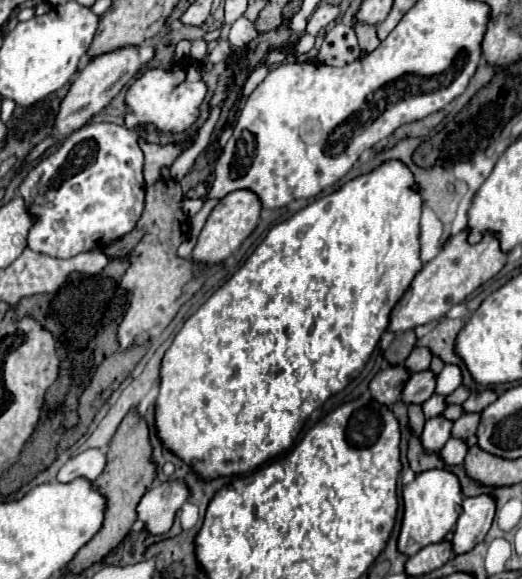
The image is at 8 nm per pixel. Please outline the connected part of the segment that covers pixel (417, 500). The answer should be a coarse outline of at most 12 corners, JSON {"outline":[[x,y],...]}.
{"outline":[[431,469],[403,489],[399,553],[441,543],[463,503],[453,473]]}

